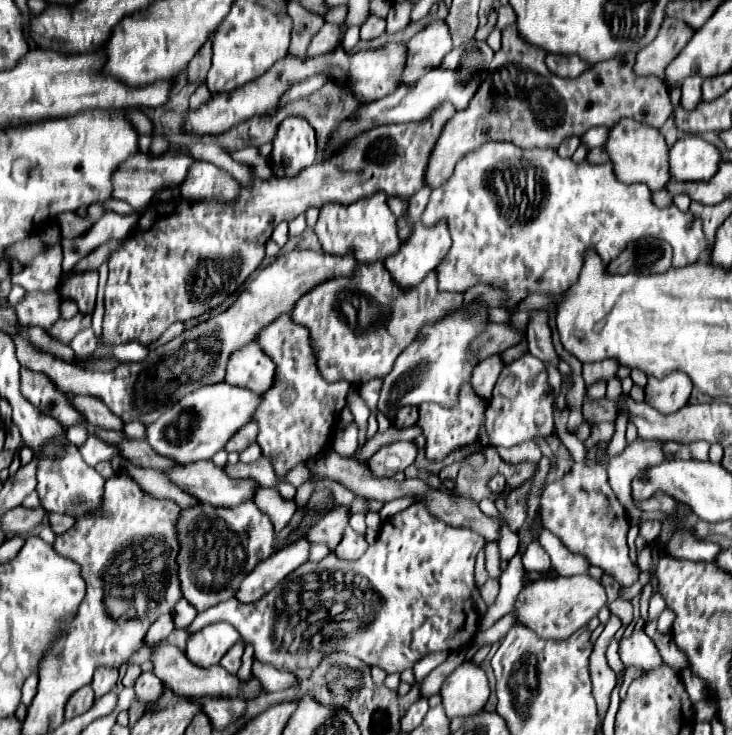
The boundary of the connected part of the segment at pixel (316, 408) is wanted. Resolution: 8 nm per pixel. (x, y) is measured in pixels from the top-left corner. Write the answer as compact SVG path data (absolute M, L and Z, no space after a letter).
M282 314L274 322L266 324L258 332L256 344L272 358L276 366L274 384L264 396L260 410L256 410L254 420L260 426L256 442L260 444L262 454L272 458L276 474L284 476L290 468L304 462L304 458L318 454L330 442L332 428L346 404L350 384L344 380L330 384L322 378L320 370L316 368L318 358L312 346L310 330L296 324L290 314Z

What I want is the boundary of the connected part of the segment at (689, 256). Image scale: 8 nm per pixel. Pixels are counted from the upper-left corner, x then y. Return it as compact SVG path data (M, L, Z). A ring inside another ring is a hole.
M490 140L480 150L464 156L452 178L434 188L430 202L422 214L424 224L434 224L440 218L448 220L452 246L440 266L438 286L446 292L464 292L478 282L492 282L508 290L508 308L528 296L528 292L564 292L572 286L584 266L584 258L594 250L604 264L620 254L620 250L640 238L662 238L674 248L674 266L686 266L700 258L708 248L702 222L692 212L680 212L676 206L658 208L652 202L652 190L646 184L624 184L614 172L612 164L574 164L570 158L560 158L554 150L530 148L524 150L512 142Z

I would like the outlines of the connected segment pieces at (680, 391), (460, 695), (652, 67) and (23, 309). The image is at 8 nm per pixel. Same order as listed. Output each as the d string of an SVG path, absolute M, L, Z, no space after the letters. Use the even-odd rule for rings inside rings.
M672 372L664 378L648 376L646 402L662 414L672 414L688 404L692 392L692 380L686 374Z
M468 660L446 678L440 694L450 718L468 716L486 706L490 698L490 682L484 668Z
M666 18L660 34L654 38L654 42L650 42L644 50L638 52L636 56L636 74L640 76L648 76L648 74L656 74L660 78L664 78L664 66L668 66L668 62L672 62L672 58L676 58L676 54L686 46L686 42L692 38L694 30L682 22L682 20L674 20L674 18Z
M58 290L26 294L24 300L16 306L18 322L24 326L40 326L48 330L52 322L60 318L60 306L62 306L62 298Z

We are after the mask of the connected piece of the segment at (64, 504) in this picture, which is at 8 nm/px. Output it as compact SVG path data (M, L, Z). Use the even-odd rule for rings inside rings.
M74 444L68 446L68 454L54 458L54 456L42 456L38 462L38 484L36 484L36 492L40 496L40 504L48 510L48 512L58 512L58 514L72 514L72 516L80 516L88 510L94 510L100 504L100 494L104 488L104 478L92 468L88 466L82 456L78 454L78 448Z

